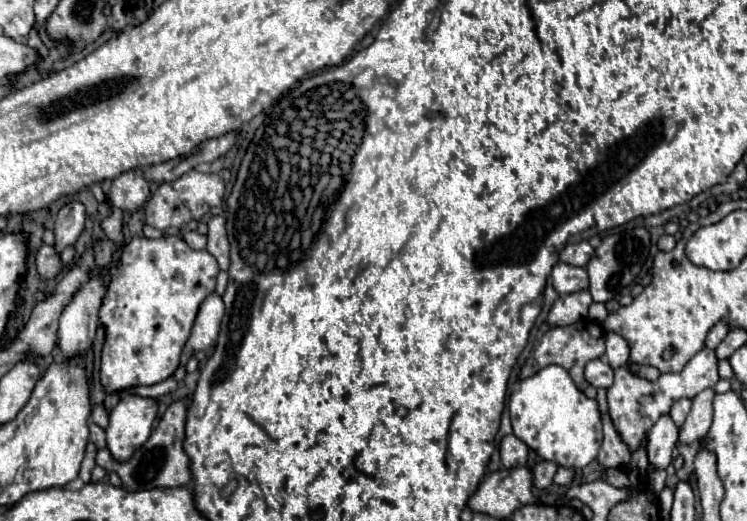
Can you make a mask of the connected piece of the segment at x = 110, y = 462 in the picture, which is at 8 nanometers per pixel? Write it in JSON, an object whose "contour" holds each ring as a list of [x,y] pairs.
{"contour":[[[190,397],[174,401],[166,413],[162,415],[158,427],[152,431],[150,439],[134,451],[128,461],[116,461],[108,449],[100,449],[96,455],[96,463],[106,471],[116,471],[122,479],[124,487],[130,491],[138,491],[142,487],[180,487],[188,485],[192,479],[190,473],[190,459],[184,453],[184,425],[186,425],[186,411],[190,407]]]}

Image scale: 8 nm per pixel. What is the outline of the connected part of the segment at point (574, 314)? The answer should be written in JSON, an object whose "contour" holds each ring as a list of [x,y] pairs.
{"contour":[[[578,291],[570,295],[560,295],[558,303],[550,309],[548,323],[554,327],[576,323],[584,317],[588,317],[588,307],[592,305],[592,297],[588,291]]]}

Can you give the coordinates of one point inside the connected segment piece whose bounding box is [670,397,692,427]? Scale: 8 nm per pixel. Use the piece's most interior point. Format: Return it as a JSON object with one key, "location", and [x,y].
{"location":[680,410]}

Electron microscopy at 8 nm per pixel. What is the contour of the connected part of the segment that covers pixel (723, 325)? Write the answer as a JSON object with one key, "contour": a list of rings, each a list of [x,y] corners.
{"contour":[[[718,321],[718,323],[710,329],[710,333],[708,333],[708,337],[706,337],[706,347],[716,349],[718,343],[726,337],[728,331],[730,331],[730,325],[728,325],[726,321]]]}

